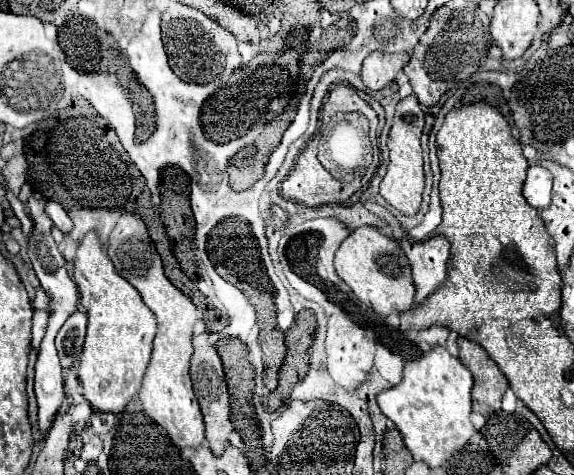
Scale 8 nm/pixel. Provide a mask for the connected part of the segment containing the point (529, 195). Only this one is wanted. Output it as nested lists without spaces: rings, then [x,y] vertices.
[[[530,166],[528,178],[524,182],[526,202],[536,210],[544,210],[546,206],[550,206],[550,192],[552,192],[552,174],[542,166]]]

